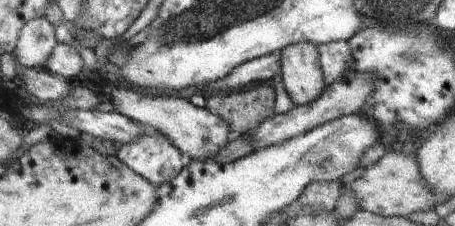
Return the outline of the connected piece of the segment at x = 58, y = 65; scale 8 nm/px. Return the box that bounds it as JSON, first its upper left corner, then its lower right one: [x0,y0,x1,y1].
[44,43,83,82]

